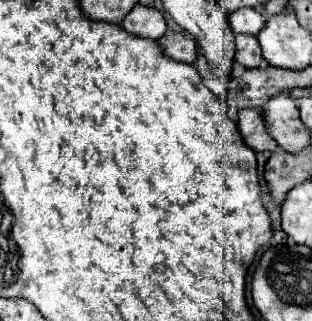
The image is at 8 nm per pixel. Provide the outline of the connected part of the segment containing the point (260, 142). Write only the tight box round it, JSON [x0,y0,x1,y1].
[238,109,278,153]

